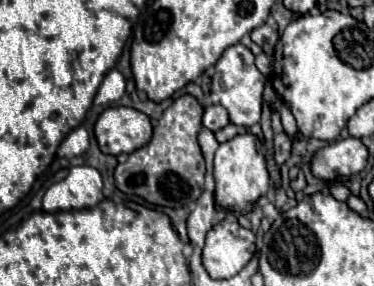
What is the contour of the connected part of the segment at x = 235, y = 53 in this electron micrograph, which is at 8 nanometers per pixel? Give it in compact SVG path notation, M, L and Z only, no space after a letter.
M229 46L221 58L215 62L215 74L211 78L211 92L205 104L221 104L229 112L231 124L253 126L261 120L263 106L263 88L267 78L255 68L255 56L247 46Z

